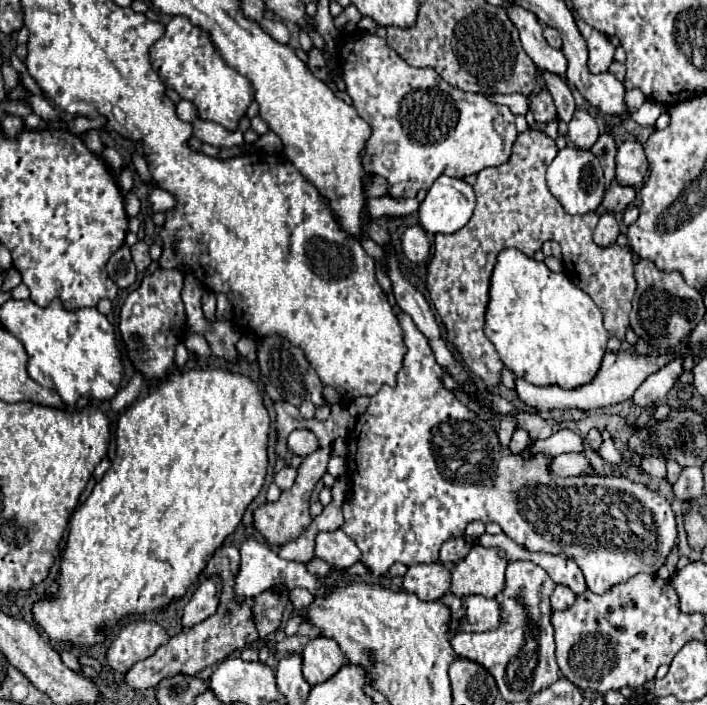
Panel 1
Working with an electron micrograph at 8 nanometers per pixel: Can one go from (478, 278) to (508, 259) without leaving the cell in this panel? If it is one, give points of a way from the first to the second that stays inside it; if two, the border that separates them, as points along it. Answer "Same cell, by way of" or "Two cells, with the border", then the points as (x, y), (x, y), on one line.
Two cells, with the border (485, 317), (487, 306), (489, 305), (491, 276), (497, 265), (499, 254), (503, 250), (513, 247), (524, 252), (525, 256), (534, 258)

